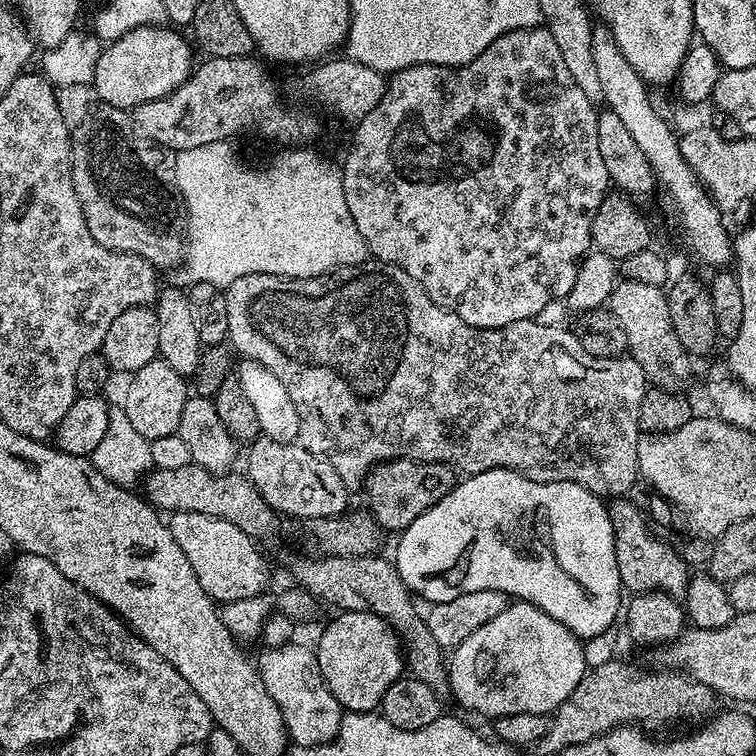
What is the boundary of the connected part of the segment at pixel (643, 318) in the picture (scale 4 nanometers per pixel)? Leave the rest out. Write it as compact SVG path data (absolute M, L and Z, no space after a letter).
M621 279L613 286L606 307L614 314L614 318L618 318L618 326L622 326L622 334L626 334L628 352L638 362L638 366L642 366L645 381L654 388L683 393L692 376L693 361L672 329L665 289Z

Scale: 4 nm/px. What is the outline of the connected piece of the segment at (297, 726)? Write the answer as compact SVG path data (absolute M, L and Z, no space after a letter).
M295 642L263 650L259 658L256 658L256 665L267 693L274 699L283 716L289 739L301 748L332 743L339 735L344 709L330 694L325 679L321 676L315 651Z

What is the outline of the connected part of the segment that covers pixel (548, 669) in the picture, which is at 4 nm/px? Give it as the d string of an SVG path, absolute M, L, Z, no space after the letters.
M523 602L509 603L508 607L502 610L502 614L498 614L492 618L490 622L486 622L486 626L478 626L478 630L474 630L474 634L470 634L470 638L462 641L457 648L451 649L446 663L448 665L448 688L450 692L456 695L457 702L460 703L462 707L469 708L470 711L477 712L480 716L489 716L489 718L509 716L510 714L555 713L556 709L560 707L560 704L566 702L566 698L570 698L574 686L578 686L578 682L583 678L586 671L584 645L580 637L574 635L566 626L562 626L562 622L550 618L550 614L538 610L533 604L525 604Z

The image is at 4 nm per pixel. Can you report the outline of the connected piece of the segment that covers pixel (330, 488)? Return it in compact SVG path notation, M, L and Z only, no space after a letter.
M261 435L251 441L248 448L248 469L246 475L262 494L262 498L284 518L297 516L300 520L311 522L326 516L341 515L349 507L350 489L330 466L330 462L309 452L299 442L271 440Z

